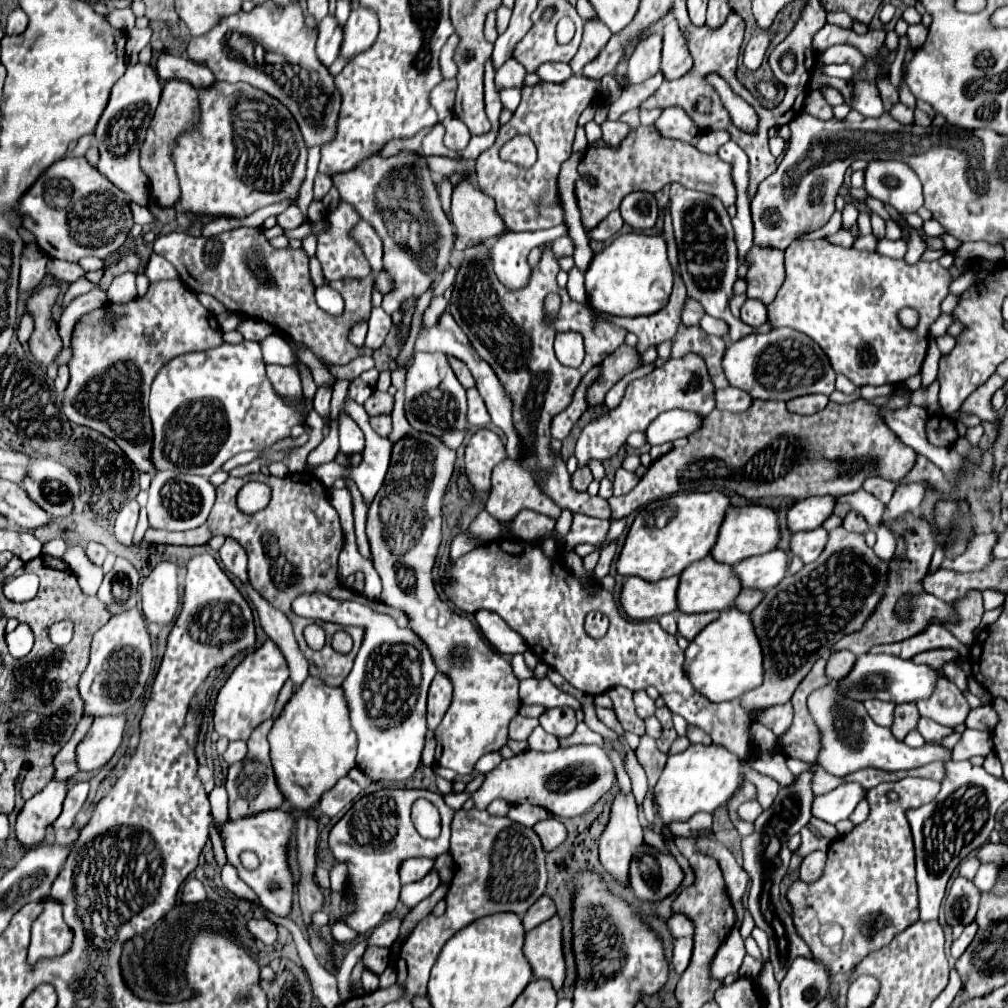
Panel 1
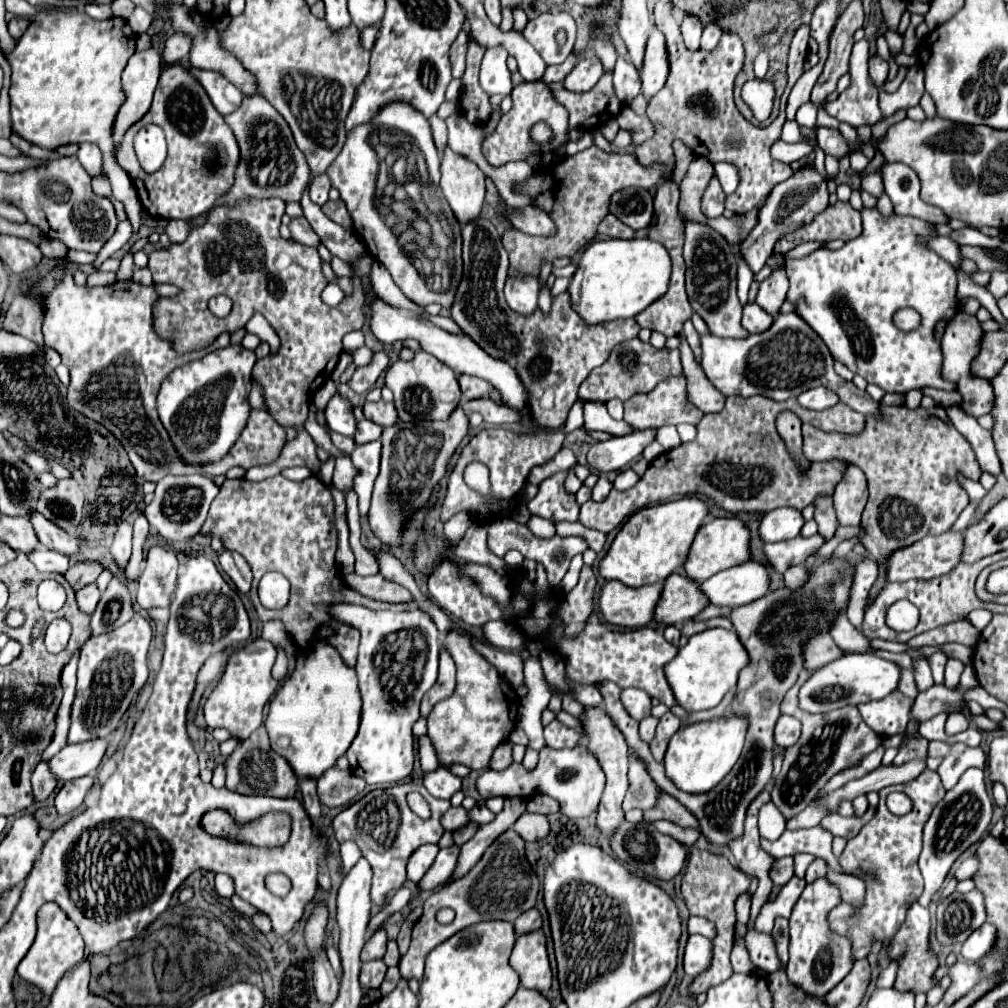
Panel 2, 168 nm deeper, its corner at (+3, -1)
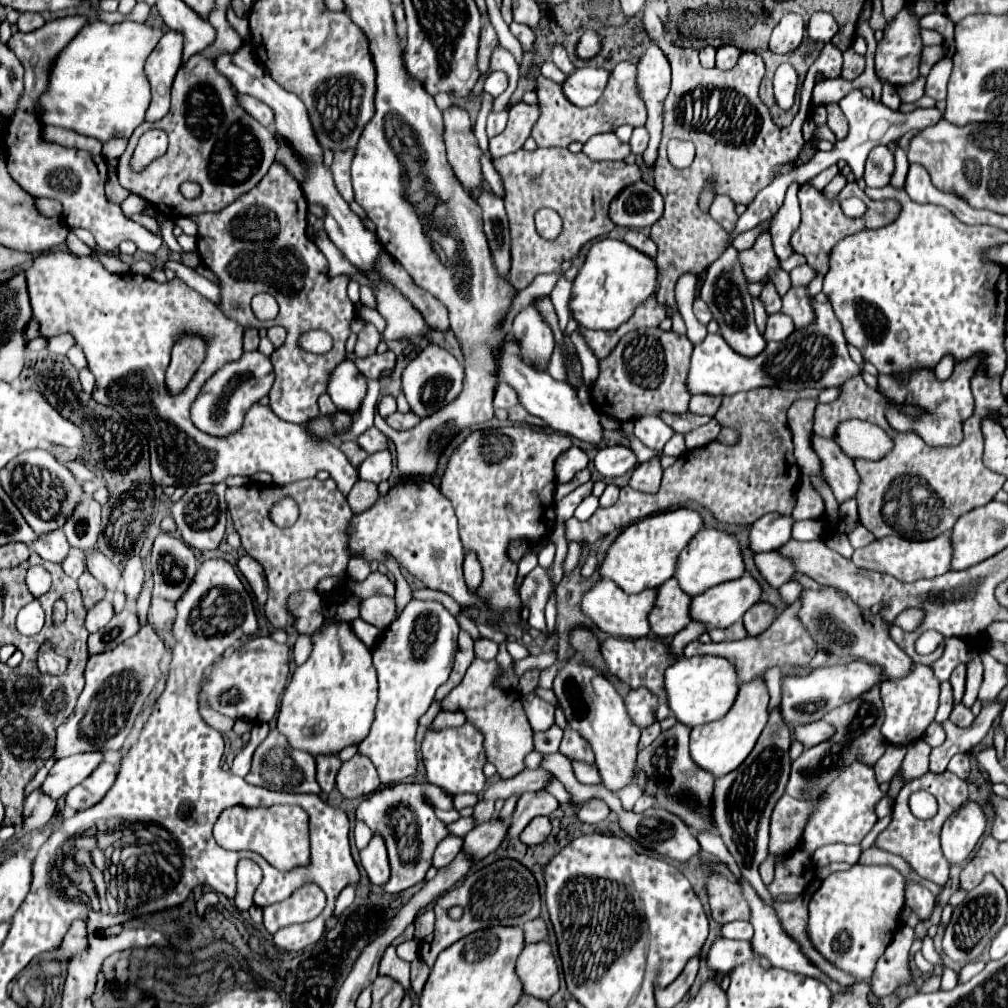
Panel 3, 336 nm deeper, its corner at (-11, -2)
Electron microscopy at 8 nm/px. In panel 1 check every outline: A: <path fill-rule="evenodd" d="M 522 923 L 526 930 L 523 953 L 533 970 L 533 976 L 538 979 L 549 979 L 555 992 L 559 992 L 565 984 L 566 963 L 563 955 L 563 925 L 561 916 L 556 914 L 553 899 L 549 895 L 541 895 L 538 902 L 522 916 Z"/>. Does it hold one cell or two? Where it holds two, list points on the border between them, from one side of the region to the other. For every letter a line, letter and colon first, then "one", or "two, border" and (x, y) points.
A: two, border (555, 914), (540, 922), (526, 931)

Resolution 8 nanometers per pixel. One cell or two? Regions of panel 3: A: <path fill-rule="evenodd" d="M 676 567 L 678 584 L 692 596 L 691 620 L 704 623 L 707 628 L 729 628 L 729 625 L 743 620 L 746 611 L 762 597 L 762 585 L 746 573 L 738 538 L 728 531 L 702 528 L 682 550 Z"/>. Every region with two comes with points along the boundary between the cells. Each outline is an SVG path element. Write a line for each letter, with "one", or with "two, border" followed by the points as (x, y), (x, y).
A: two, border (746, 574), (744, 573), (738, 578), (725, 580), (710, 586), (692, 597)

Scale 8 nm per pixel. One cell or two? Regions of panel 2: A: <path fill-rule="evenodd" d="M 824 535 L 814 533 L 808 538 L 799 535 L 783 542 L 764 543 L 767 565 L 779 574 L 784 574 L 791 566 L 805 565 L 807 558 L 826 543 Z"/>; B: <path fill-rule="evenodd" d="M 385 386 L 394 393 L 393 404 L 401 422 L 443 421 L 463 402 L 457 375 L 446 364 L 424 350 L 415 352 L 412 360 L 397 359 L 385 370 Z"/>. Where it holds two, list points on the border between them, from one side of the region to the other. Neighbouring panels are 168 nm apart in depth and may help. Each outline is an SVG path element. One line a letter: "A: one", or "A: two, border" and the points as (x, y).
A: one
B: one

